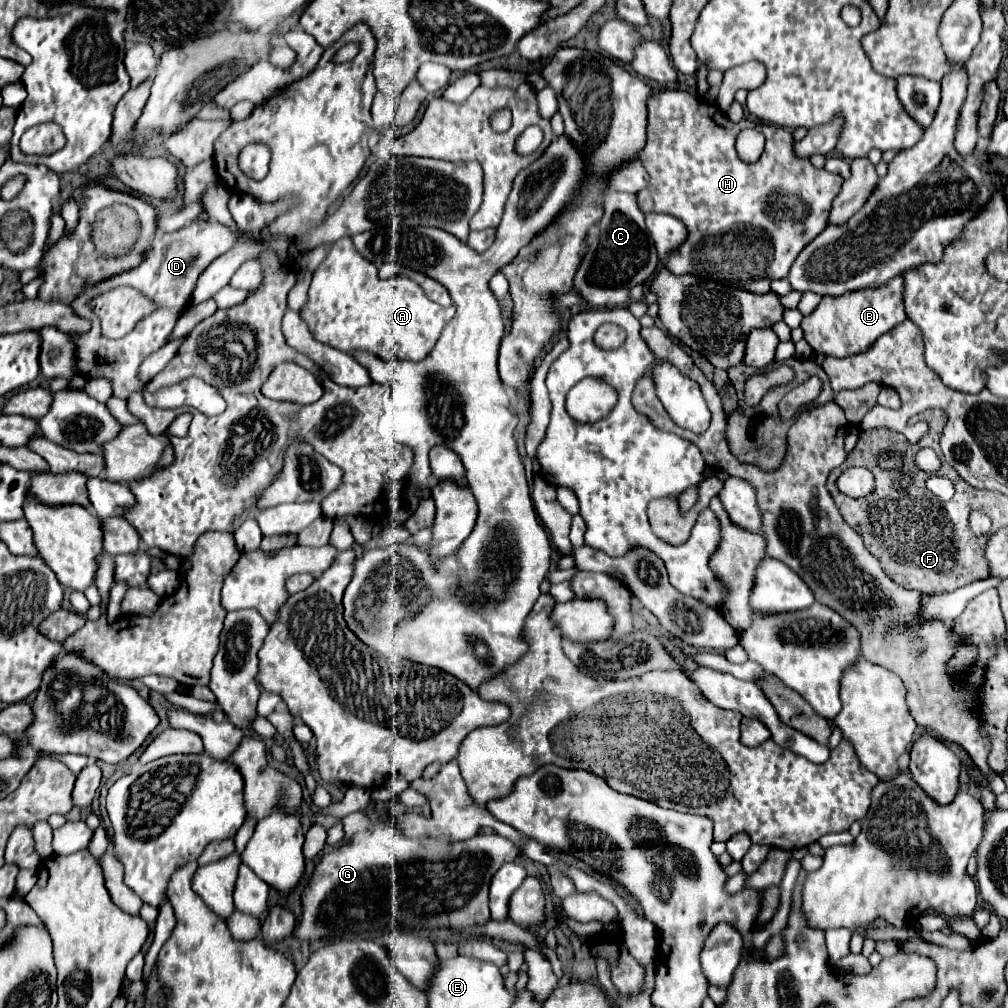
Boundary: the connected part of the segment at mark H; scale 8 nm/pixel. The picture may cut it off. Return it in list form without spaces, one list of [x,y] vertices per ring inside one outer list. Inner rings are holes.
[[[668,88],[668,90],[662,90],[654,96],[650,96],[648,100],[648,138],[646,138],[646,146],[640,150],[640,160],[646,168],[646,172],[650,174],[650,182],[646,188],[642,188],[638,194],[636,194],[636,200],[638,200],[638,208],[644,212],[644,214],[650,214],[650,212],[664,212],[664,214],[670,214],[670,216],[676,216],[678,220],[682,220],[688,228],[688,240],[680,246],[680,252],[674,252],[672,256],[668,256],[668,260],[664,262],[666,266],[672,268],[674,274],[684,274],[684,272],[692,272],[700,278],[706,278],[706,280],[716,280],[716,282],[722,282],[726,286],[734,286],[734,288],[744,288],[748,292],[754,292],[754,294],[764,294],[764,292],[770,292],[770,282],[772,280],[780,280],[780,278],[786,278],[788,272],[790,272],[790,266],[794,264],[796,256],[804,250],[804,244],[810,244],[828,224],[828,212],[832,208],[832,200],[838,196],[840,188],[842,188],[843,178],[836,176],[836,174],[830,174],[826,172],[824,168],[822,170],[816,170],[808,158],[796,158],[794,152],[792,152],[792,134],[786,130],[786,128],[780,128],[780,126],[772,126],[772,124],[758,124],[758,122],[750,122],[750,120],[740,120],[738,124],[732,124],[728,120],[728,116],[724,112],[720,112],[720,108],[716,108],[716,104],[710,104],[702,98],[698,98],[698,94],[690,94],[686,90],[680,90],[680,88]],[[744,128],[756,128],[760,130],[764,136],[766,136],[766,146],[764,146],[764,152],[762,156],[758,158],[758,162],[754,164],[746,164],[738,158],[736,154],[736,148],[734,148],[734,140],[738,136],[740,130]]]

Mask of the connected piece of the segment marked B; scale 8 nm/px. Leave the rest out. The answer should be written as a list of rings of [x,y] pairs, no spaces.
[[[894,276],[880,288],[846,292],[844,296],[824,296],[820,306],[810,316],[804,316],[800,324],[804,330],[804,340],[814,348],[814,352],[824,356],[846,358],[864,352],[876,342],[876,338],[908,318],[902,304],[902,290],[902,276]]]

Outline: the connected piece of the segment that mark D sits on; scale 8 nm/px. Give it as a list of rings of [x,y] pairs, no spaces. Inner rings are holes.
[[[194,220],[192,224],[164,234],[160,238],[154,240],[152,248],[148,250],[144,262],[134,268],[132,272],[124,272],[120,276],[114,276],[112,280],[104,280],[104,284],[98,284],[96,288],[88,288],[84,290],[70,306],[78,312],[78,316],[86,318],[92,322],[92,328],[88,334],[84,336],[76,336],[76,344],[78,344],[78,360],[80,360],[80,374],[84,374],[86,378],[110,378],[112,386],[114,386],[114,396],[116,398],[128,398],[130,392],[134,390],[142,390],[144,382],[140,382],[136,378],[138,366],[142,364],[142,360],[156,352],[158,348],[162,348],[166,344],[168,334],[172,332],[180,312],[186,308],[188,304],[188,296],[192,294],[192,288],[196,284],[196,278],[200,276],[200,272],[204,272],[204,268],[218,256],[226,254],[234,244],[236,244],[236,236],[240,236],[238,232],[232,232],[226,224],[218,222],[218,220]],[[120,286],[132,286],[136,290],[140,290],[142,294],[146,294],[148,298],[152,298],[158,304],[158,310],[144,318],[132,334],[120,338],[120,340],[110,340],[106,336],[100,334],[98,328],[98,318],[94,316],[94,312],[90,310],[88,302],[94,300],[96,296],[120,288]]]

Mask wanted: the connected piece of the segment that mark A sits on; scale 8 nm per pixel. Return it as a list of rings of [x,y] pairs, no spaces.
[[[342,238],[330,246],[326,260],[316,268],[308,288],[308,302],[302,308],[300,316],[302,320],[306,320],[312,336],[318,342],[330,344],[342,352],[364,348],[368,352],[374,352],[382,360],[396,360],[396,358],[422,360],[432,352],[444,326],[452,320],[454,306],[442,308],[440,304],[432,302],[424,294],[424,290],[408,276],[394,276],[390,280],[382,280],[378,276],[378,268],[356,252],[356,248],[352,246],[352,240]]]

